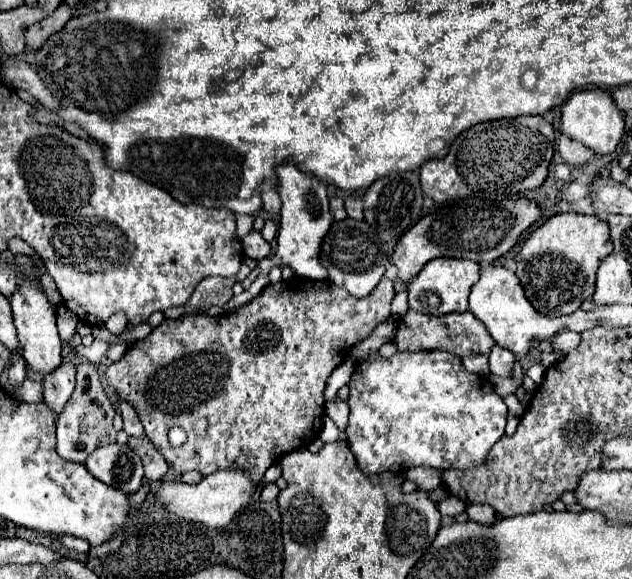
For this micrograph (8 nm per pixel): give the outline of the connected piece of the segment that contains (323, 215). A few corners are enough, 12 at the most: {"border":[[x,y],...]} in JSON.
{"border":[[277,165],[277,253],[287,265],[323,281],[323,235],[333,223],[325,185],[297,165]]}

